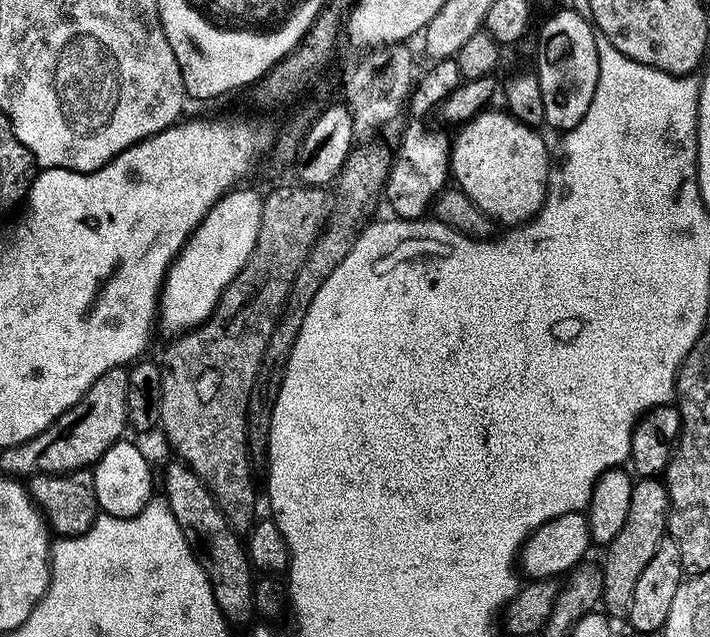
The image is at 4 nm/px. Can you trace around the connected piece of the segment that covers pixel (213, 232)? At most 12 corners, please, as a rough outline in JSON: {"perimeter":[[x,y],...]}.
{"perimeter":[[244,187],[205,214],[168,268],[158,324],[198,327],[258,242]]}

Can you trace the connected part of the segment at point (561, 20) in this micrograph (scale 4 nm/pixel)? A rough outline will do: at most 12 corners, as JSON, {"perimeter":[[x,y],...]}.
{"perimeter":[[564,8],[541,26],[534,71],[544,124],[582,122],[598,86],[598,36]]}

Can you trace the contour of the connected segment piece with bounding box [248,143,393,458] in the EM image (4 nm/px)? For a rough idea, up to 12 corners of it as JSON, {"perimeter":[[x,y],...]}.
{"perimeter":[[357,143],[334,181],[336,228],[298,270],[248,403],[248,451],[268,450],[298,330],[381,203],[393,153]]}

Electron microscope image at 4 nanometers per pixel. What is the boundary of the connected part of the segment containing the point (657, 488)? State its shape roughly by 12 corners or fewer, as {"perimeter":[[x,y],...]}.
{"perimeter":[[634,483],[605,597],[627,597],[670,524],[668,485]]}

